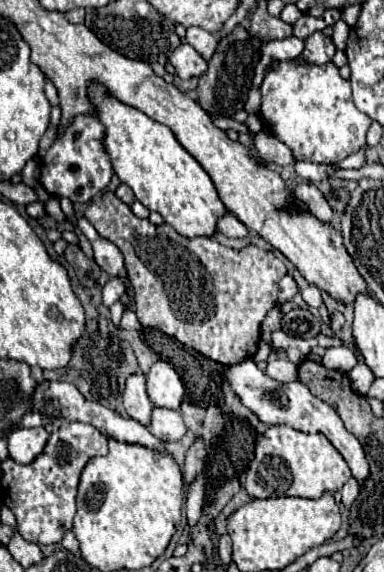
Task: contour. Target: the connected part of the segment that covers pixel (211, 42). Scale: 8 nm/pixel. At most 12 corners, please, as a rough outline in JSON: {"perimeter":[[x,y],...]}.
{"perimeter":[[187,28],[187,42],[209,60],[217,38],[199,28]]}

